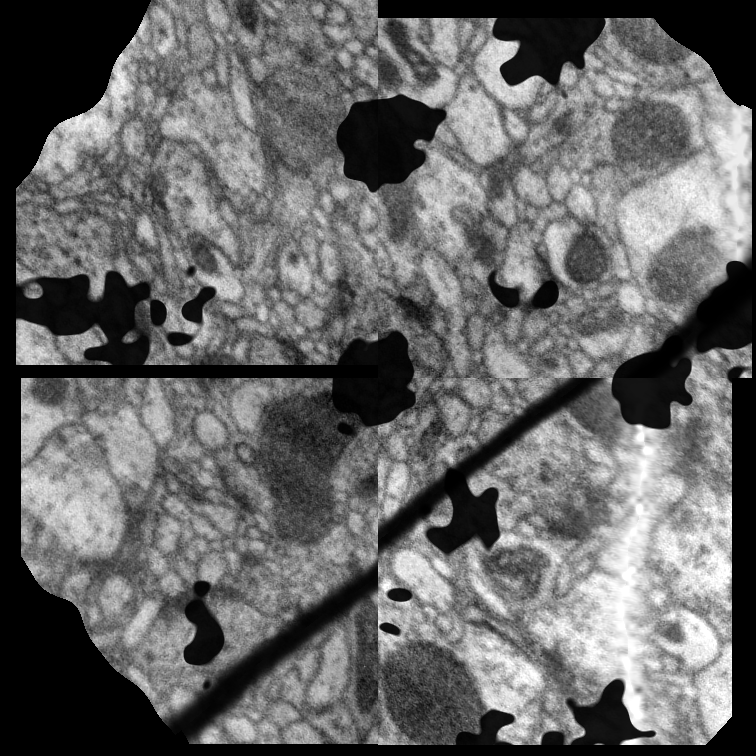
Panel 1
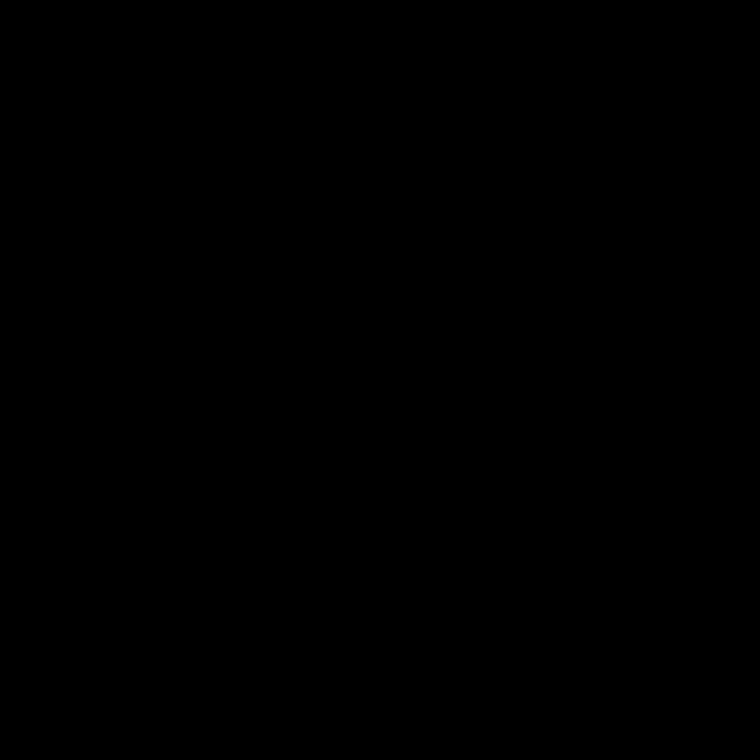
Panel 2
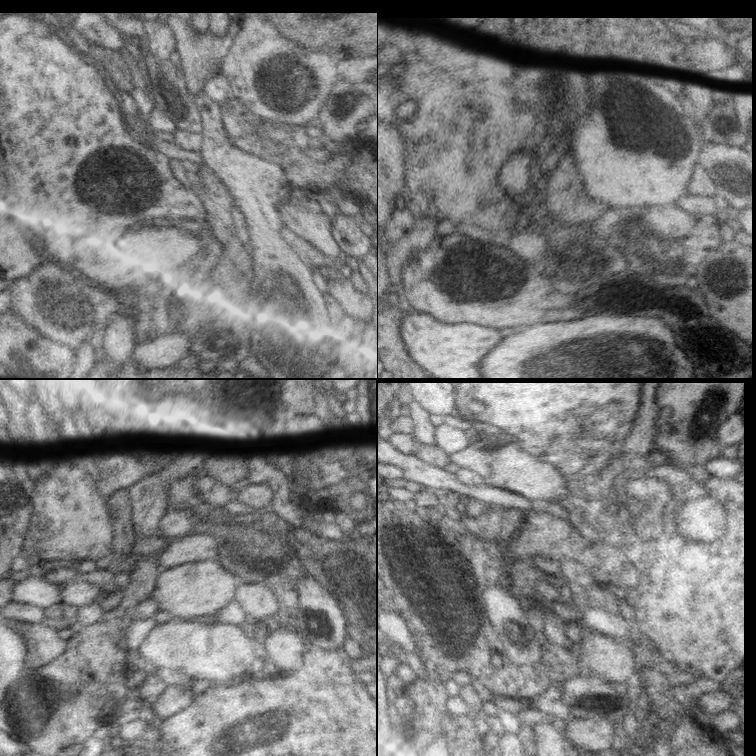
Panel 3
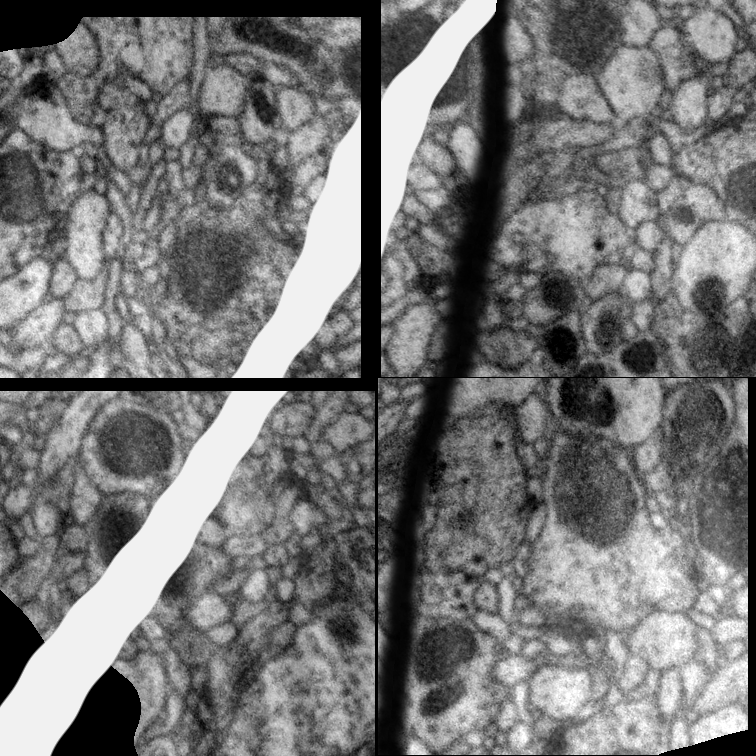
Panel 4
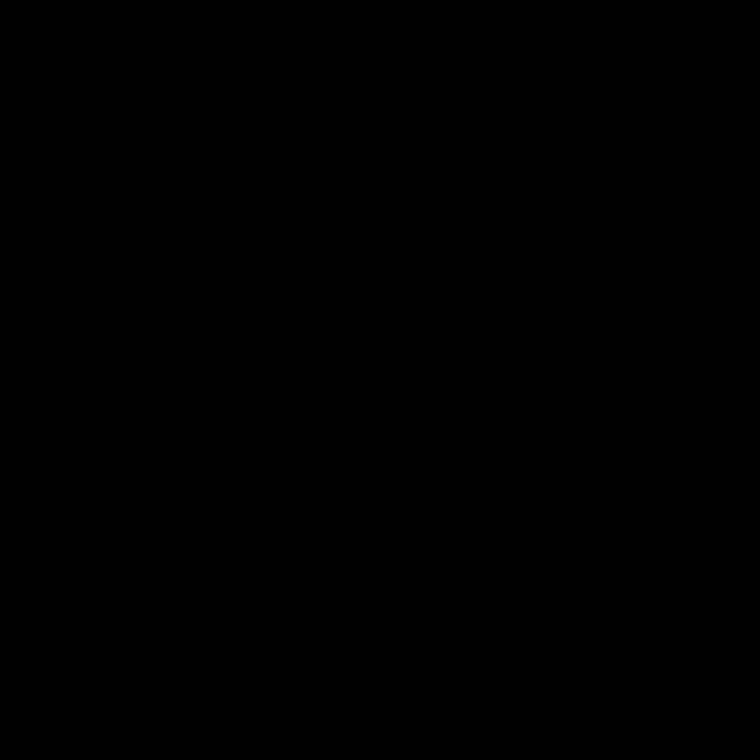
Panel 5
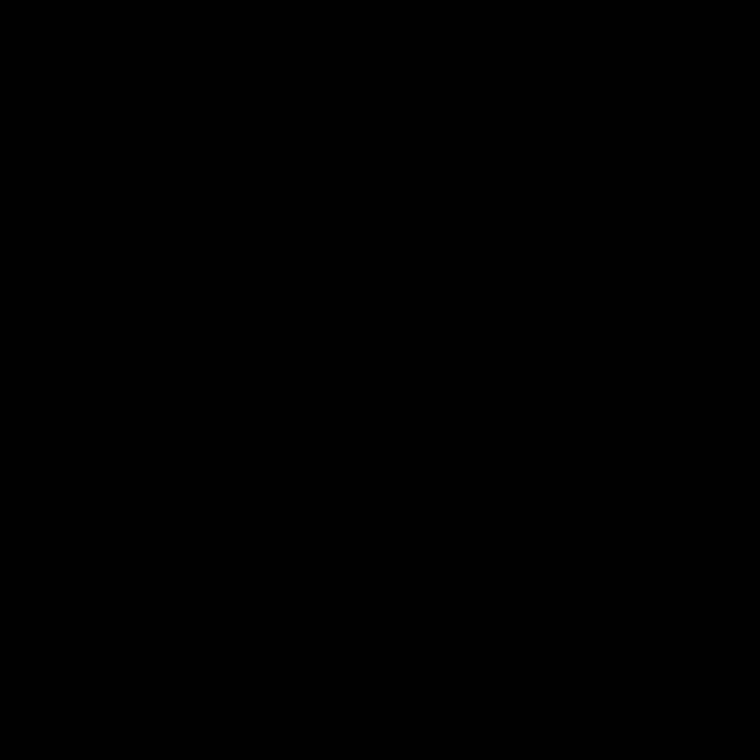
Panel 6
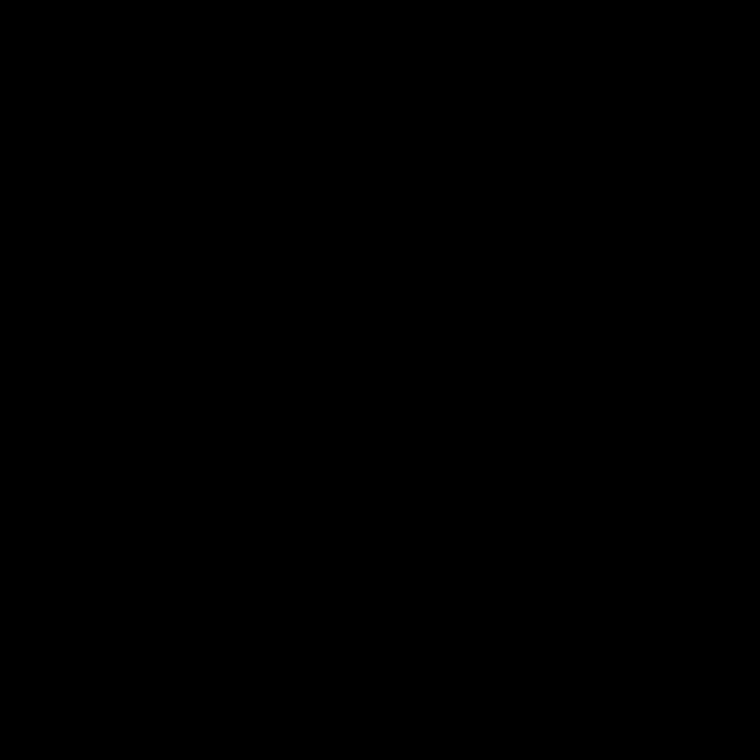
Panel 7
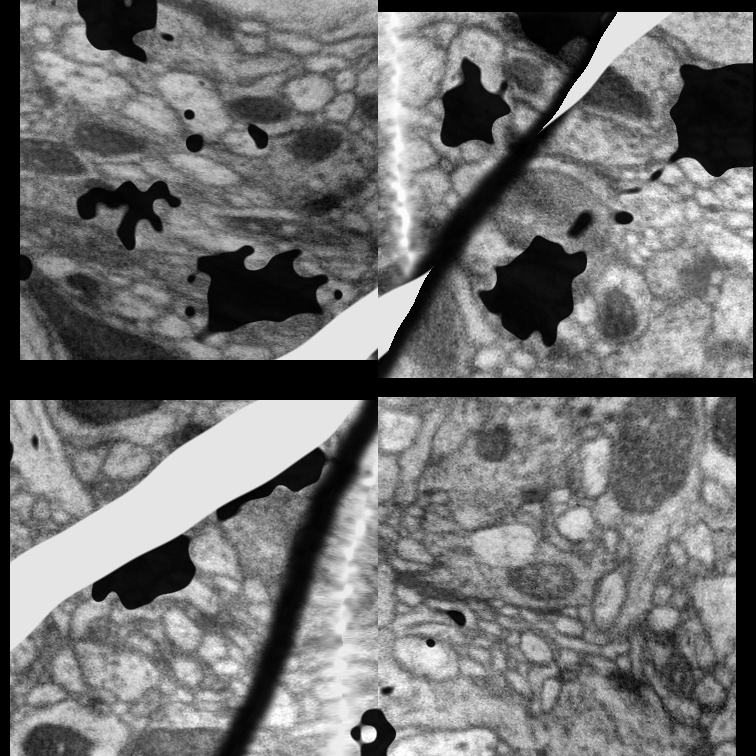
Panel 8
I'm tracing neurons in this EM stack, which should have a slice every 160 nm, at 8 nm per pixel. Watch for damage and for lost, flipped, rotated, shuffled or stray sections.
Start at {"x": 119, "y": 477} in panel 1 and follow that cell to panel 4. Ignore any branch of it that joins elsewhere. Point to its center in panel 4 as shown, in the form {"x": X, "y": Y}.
{"x": 88, "y": 216}

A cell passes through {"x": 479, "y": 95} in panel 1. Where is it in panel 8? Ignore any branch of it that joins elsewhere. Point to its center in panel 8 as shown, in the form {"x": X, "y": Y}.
{"x": 189, "y": 93}

